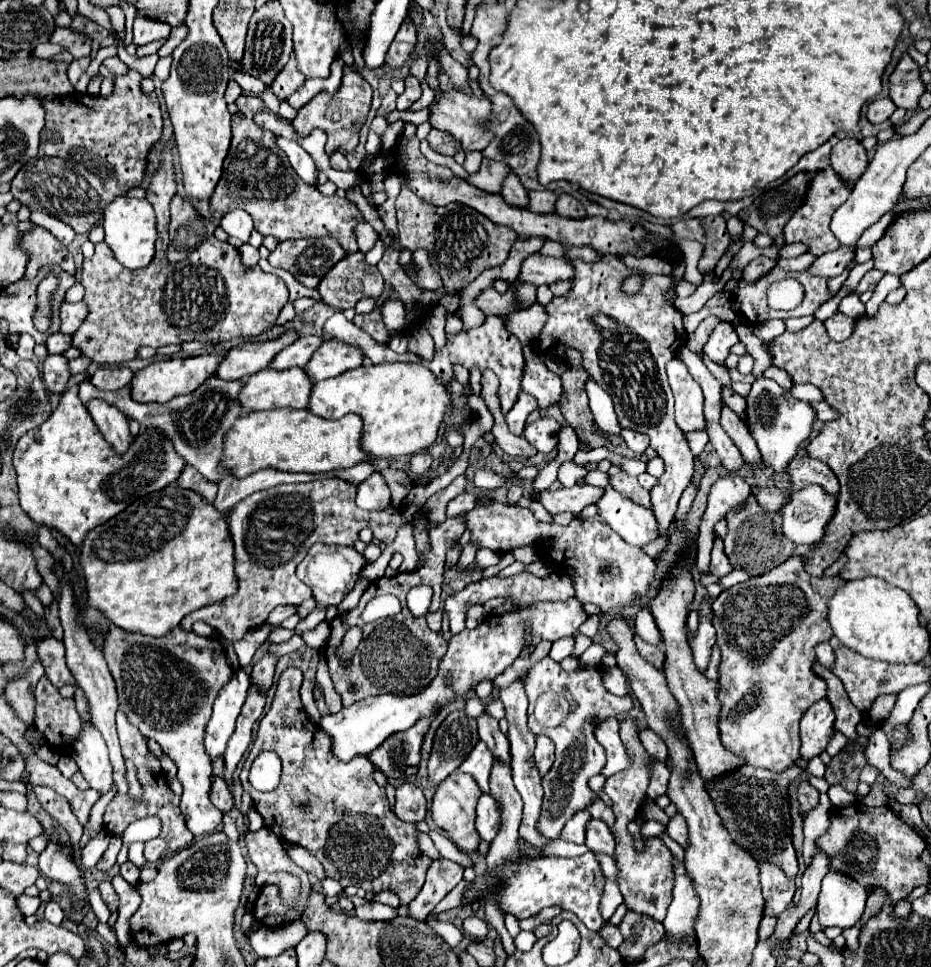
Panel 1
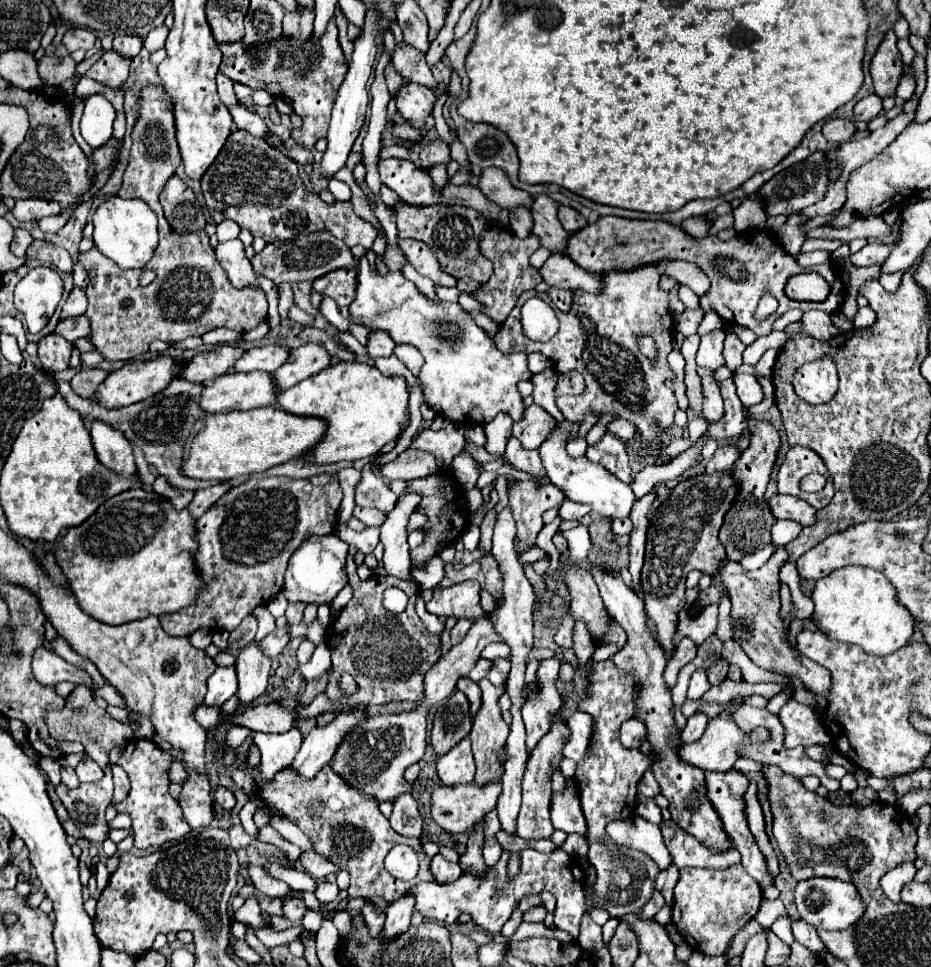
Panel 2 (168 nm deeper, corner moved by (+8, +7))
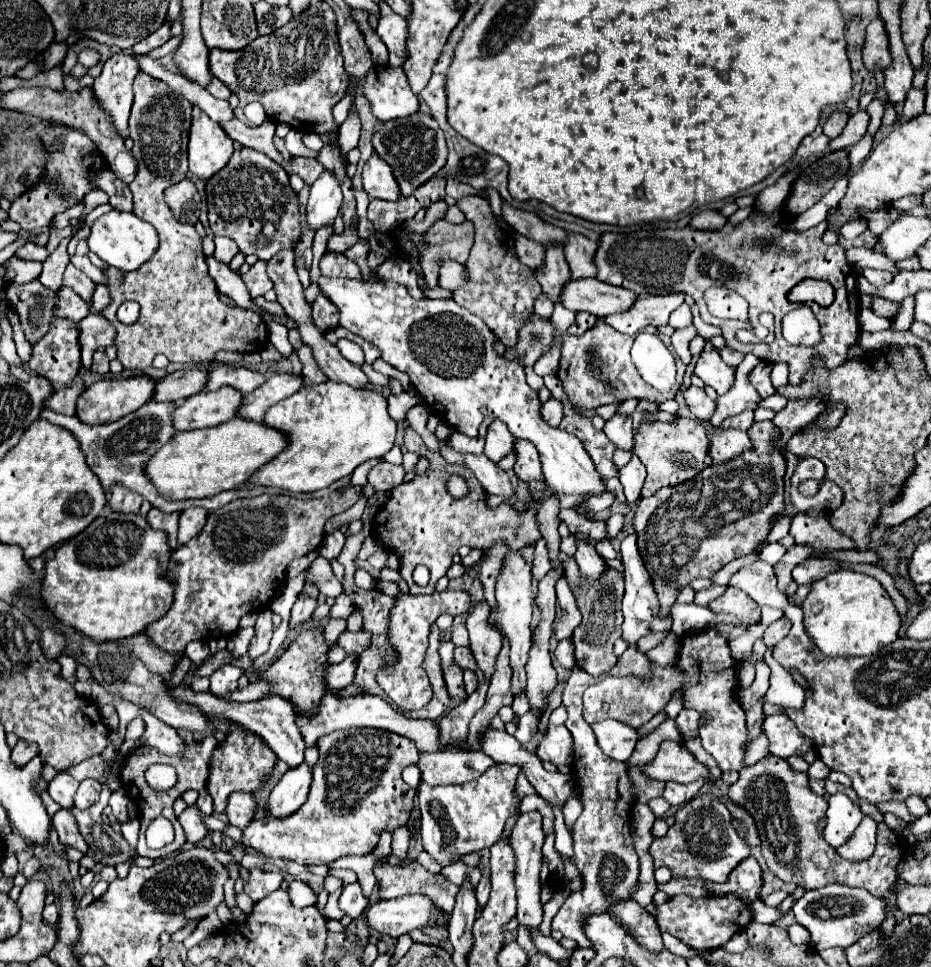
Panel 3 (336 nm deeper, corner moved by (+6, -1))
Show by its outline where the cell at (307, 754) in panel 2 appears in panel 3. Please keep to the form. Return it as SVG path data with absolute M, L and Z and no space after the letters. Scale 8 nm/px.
M306 762L296 770L288 770L270 792L268 814L272 818L292 816L306 802L310 780L312 780L312 770L306 766Z

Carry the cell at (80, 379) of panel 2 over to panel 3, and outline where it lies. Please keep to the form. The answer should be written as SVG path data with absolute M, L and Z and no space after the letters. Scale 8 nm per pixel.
M72 384L64 390L56 390L50 398L44 400L44 408L50 408L58 414L66 414L66 416L74 416L76 412L76 400L78 396L84 392L82 384Z

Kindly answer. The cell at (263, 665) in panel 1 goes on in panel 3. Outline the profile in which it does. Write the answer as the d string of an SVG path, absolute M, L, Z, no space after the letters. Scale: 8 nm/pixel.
M304 592L298 594L298 600L296 600L294 606L292 606L292 618L290 618L290 624L292 624L294 628L302 628L302 626L306 624L306 620L312 616L314 608L316 608L316 598L306 596Z

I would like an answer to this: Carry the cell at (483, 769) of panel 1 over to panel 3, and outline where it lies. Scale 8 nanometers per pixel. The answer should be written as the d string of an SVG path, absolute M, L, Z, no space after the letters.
M480 750L458 752L434 752L434 754L420 754L418 768L422 772L422 782L430 786L444 786L444 784L464 784L482 776L494 762L486 758Z

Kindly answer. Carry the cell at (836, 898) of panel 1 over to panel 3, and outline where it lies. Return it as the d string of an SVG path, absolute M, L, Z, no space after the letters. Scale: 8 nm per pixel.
M830 884L818 890L808 890L792 906L792 912L796 916L796 922L810 932L810 944L816 950L824 950L832 946L848 948L862 936L878 930L888 918L888 904L884 898L876 898L868 890Z

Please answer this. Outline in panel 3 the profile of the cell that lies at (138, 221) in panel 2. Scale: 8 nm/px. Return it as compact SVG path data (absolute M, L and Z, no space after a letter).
M112 210L112 212L100 216L92 224L90 236L86 242L88 242L90 252L94 252L106 264L110 264L118 270L130 272L134 268L140 268L154 254L154 248L158 248L158 234L154 234L154 228L150 228L150 224L140 220L136 214Z

